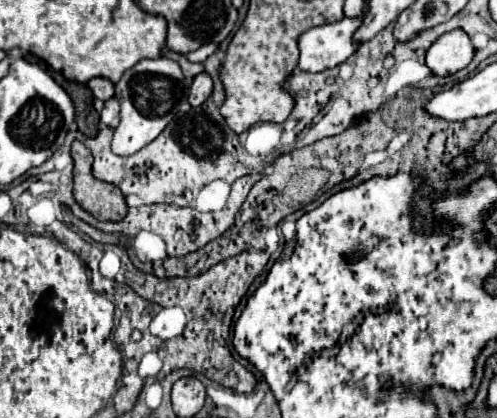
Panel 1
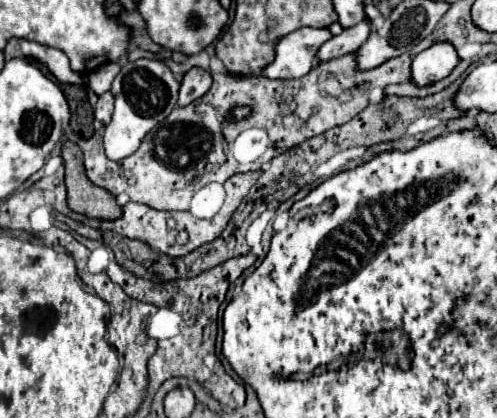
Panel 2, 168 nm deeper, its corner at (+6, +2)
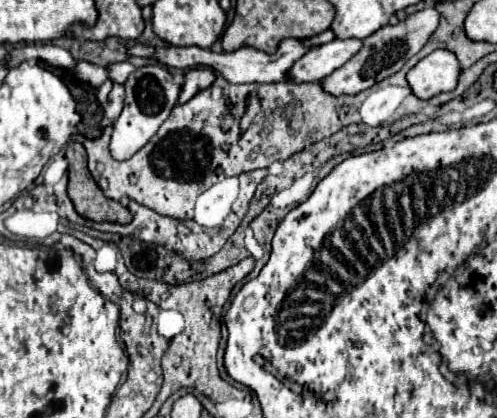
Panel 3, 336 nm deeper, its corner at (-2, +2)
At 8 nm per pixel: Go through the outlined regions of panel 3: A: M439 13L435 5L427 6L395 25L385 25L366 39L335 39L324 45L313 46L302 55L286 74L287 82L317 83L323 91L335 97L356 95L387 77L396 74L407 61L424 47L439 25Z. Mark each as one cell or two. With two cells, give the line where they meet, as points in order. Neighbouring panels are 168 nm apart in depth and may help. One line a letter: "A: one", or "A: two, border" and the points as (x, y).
A: two, border (362, 40), (359, 49), (343, 65), (318, 81)

